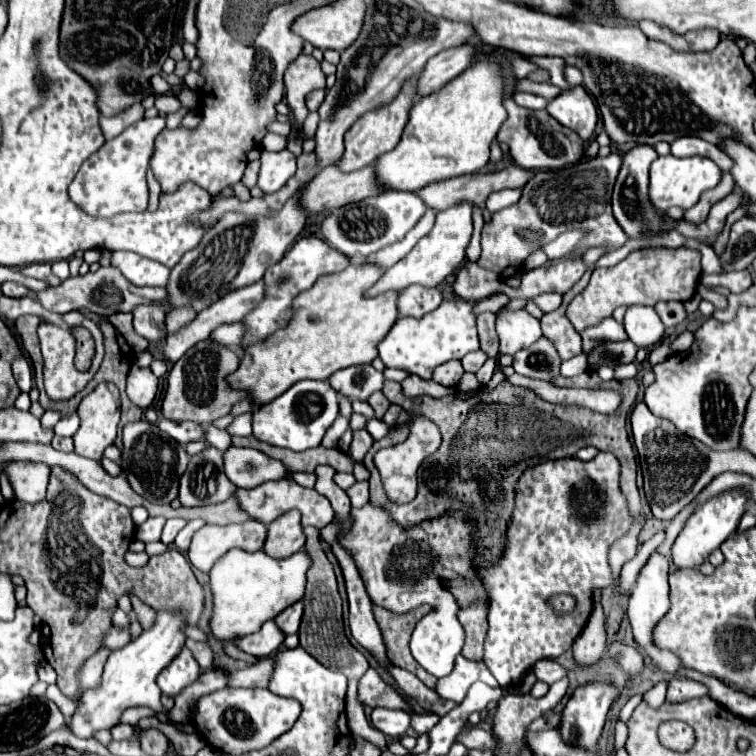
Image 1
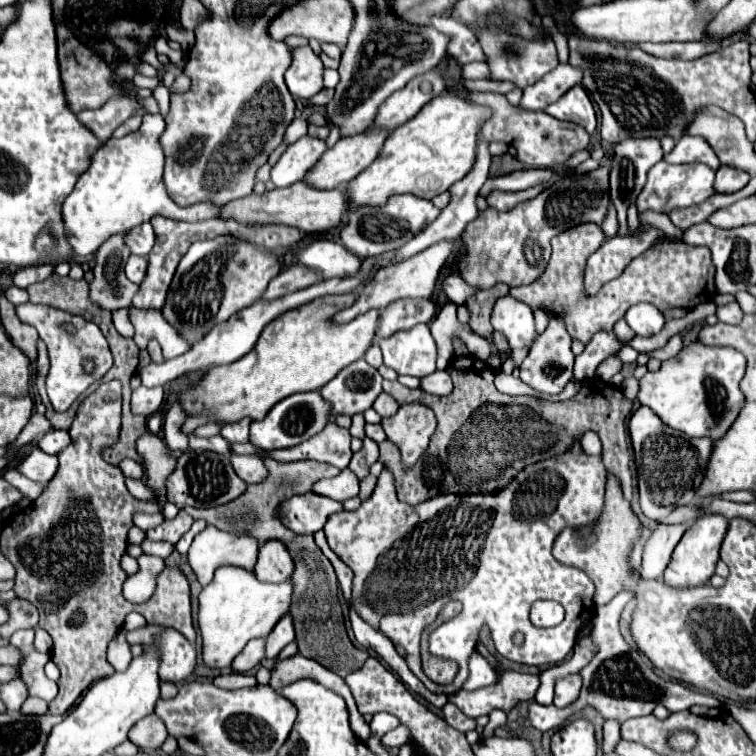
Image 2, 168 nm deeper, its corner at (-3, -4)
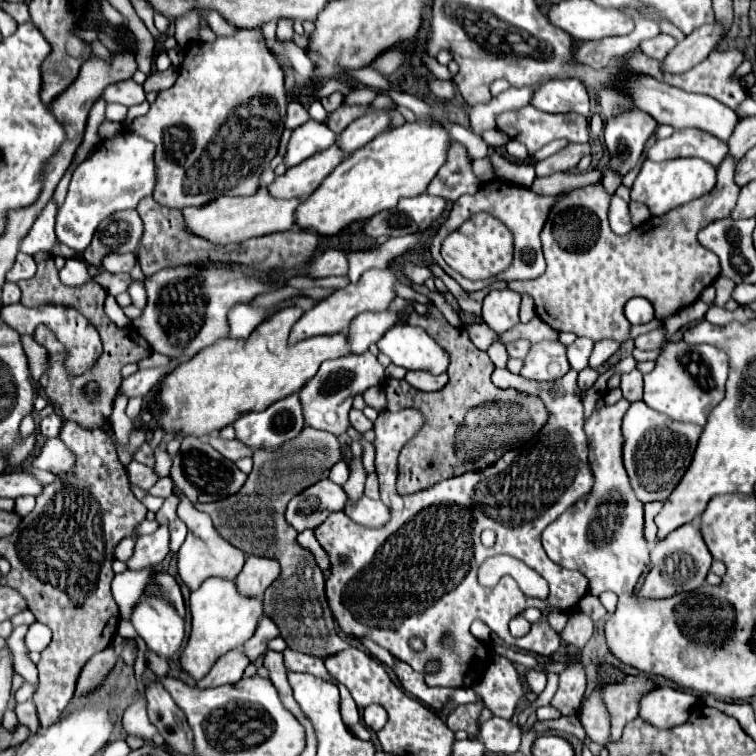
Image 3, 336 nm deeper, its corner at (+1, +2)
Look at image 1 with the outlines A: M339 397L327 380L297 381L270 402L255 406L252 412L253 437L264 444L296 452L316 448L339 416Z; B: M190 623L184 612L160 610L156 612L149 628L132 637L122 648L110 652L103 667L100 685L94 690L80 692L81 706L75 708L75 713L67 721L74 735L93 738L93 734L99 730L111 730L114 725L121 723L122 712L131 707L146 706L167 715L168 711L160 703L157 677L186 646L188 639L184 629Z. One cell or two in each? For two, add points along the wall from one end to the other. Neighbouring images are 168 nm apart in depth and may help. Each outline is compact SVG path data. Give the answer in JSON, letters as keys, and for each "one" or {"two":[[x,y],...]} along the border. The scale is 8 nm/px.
{"A":"one","B":"one"}

